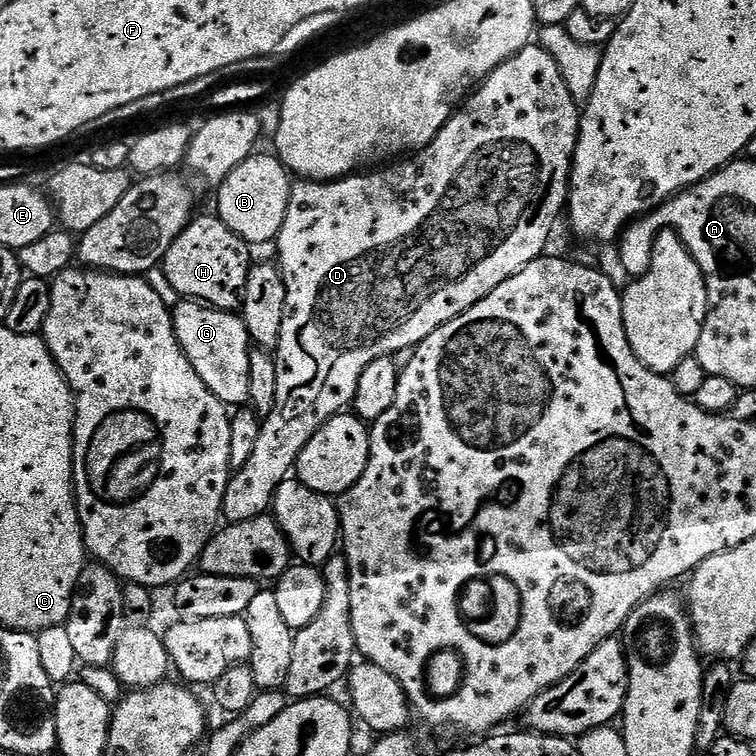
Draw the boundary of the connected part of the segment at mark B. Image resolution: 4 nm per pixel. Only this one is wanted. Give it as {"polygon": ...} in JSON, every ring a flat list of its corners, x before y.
{"polygon":[[275,155,246,157,233,172,218,186,216,208,220,220,234,230,249,246,275,241,286,218,288,199,292,193,293,181,282,161]]}

